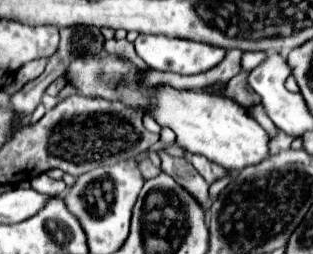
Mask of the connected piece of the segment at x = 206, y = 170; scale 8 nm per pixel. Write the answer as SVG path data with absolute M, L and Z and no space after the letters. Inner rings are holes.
M192 155L190 157L190 163L194 165L194 169L208 181L208 183L214 183L214 181L218 181L218 179L222 179L222 177L228 177L228 169L224 169L224 167L220 167L220 165L216 165L216 163L212 163L212 161L208 161L206 157L200 157L200 155Z

